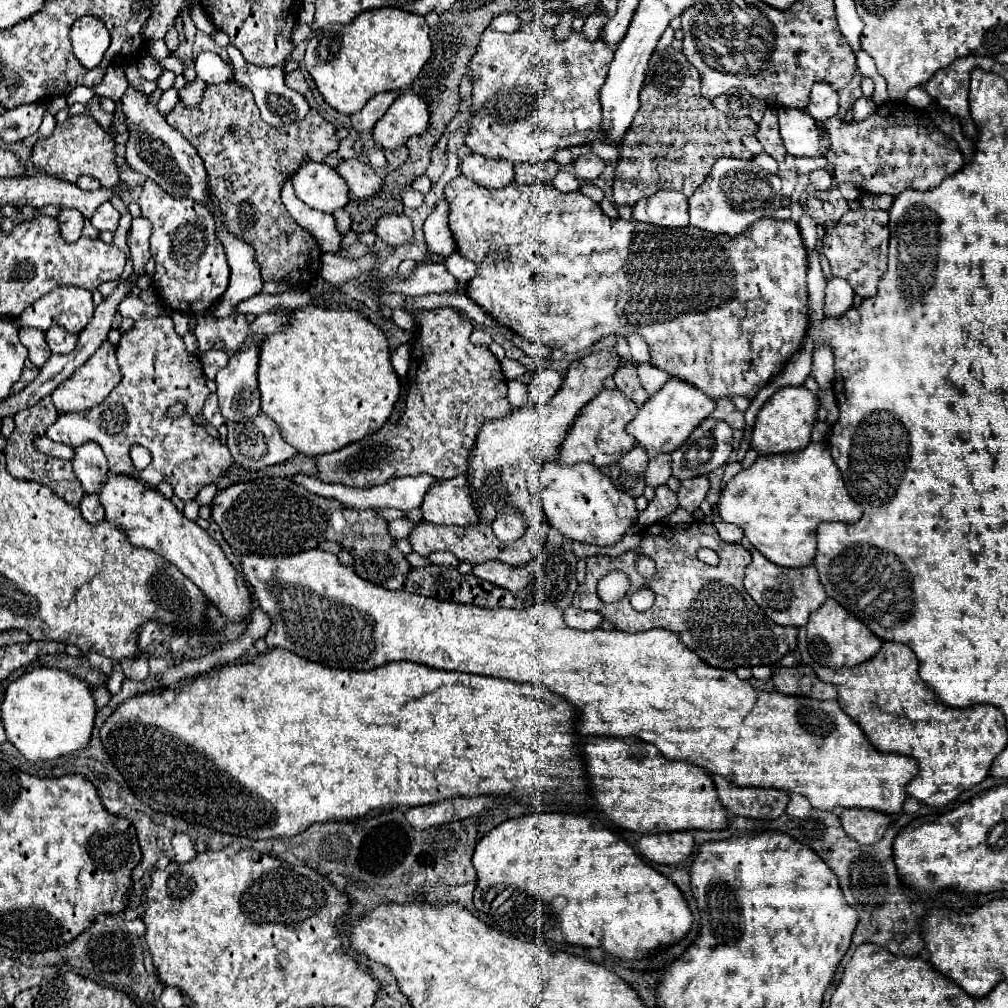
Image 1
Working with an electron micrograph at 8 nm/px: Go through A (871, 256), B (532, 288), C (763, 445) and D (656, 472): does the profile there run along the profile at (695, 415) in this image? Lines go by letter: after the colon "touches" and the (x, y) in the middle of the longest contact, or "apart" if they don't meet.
A: apart
B: touches (694, 387)
C: apart
D: touches (660, 455)

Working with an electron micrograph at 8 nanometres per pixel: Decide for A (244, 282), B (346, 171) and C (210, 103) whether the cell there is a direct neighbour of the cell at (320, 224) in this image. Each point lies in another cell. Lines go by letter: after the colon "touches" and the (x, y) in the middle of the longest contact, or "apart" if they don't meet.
A: apart
B: apart
C: touches (296, 219)

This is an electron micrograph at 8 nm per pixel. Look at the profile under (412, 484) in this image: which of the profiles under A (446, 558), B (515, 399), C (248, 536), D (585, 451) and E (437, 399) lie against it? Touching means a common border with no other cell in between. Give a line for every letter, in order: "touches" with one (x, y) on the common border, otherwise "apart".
A: apart
B: apart
C: touches (331, 498)
D: apart
E: touches (373, 486)

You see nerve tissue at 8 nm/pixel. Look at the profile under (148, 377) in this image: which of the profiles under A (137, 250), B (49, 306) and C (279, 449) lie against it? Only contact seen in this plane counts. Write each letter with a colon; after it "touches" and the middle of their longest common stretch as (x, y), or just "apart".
A: apart
B: apart
C: touches (230, 453)

